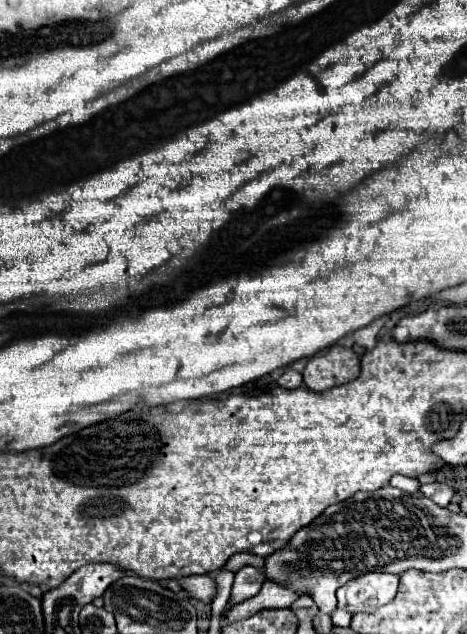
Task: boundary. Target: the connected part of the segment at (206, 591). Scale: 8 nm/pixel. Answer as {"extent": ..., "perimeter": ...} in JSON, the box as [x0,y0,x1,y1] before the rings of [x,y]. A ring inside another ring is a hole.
{"extent":[178,574,216,602],"perimeter":[[[202,574],[202,576],[186,576],[186,578],[180,578],[178,580],[182,584],[182,588],[202,600],[202,602],[212,602],[214,596],[216,596],[216,582],[208,576],[208,574]]]}

